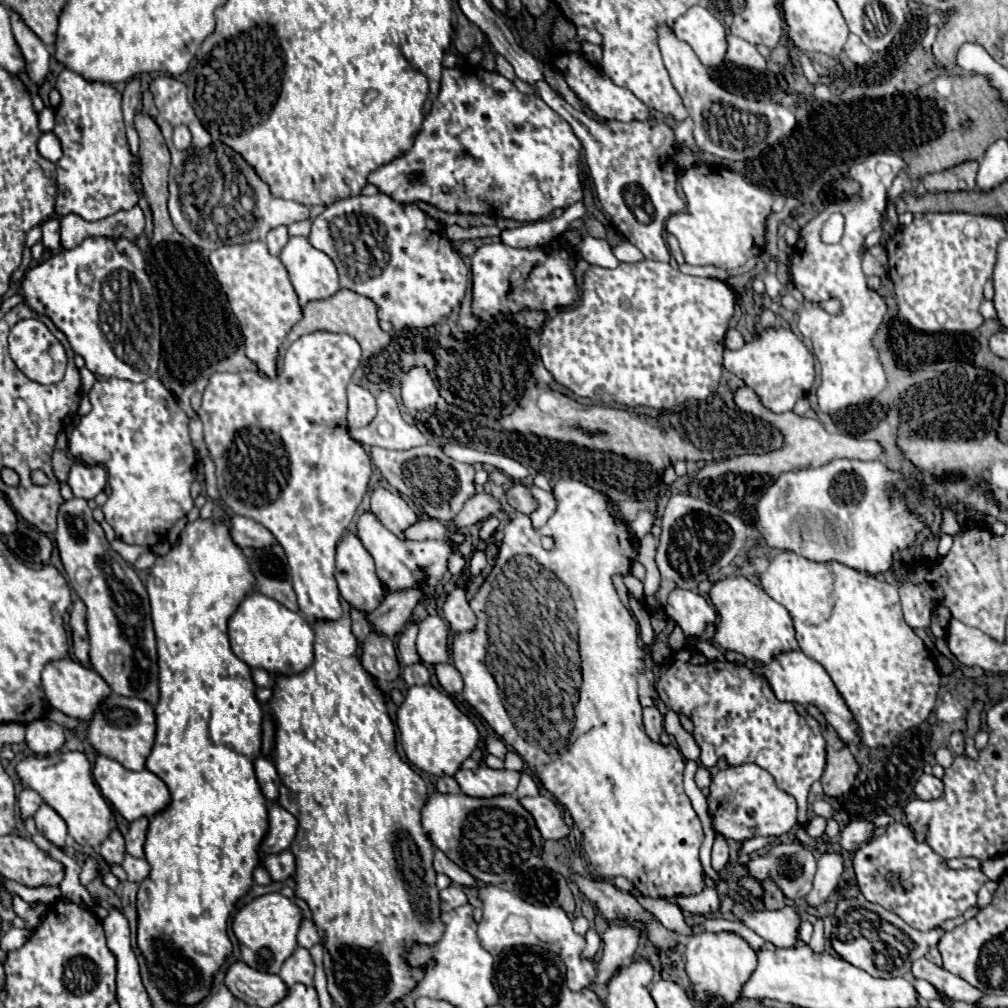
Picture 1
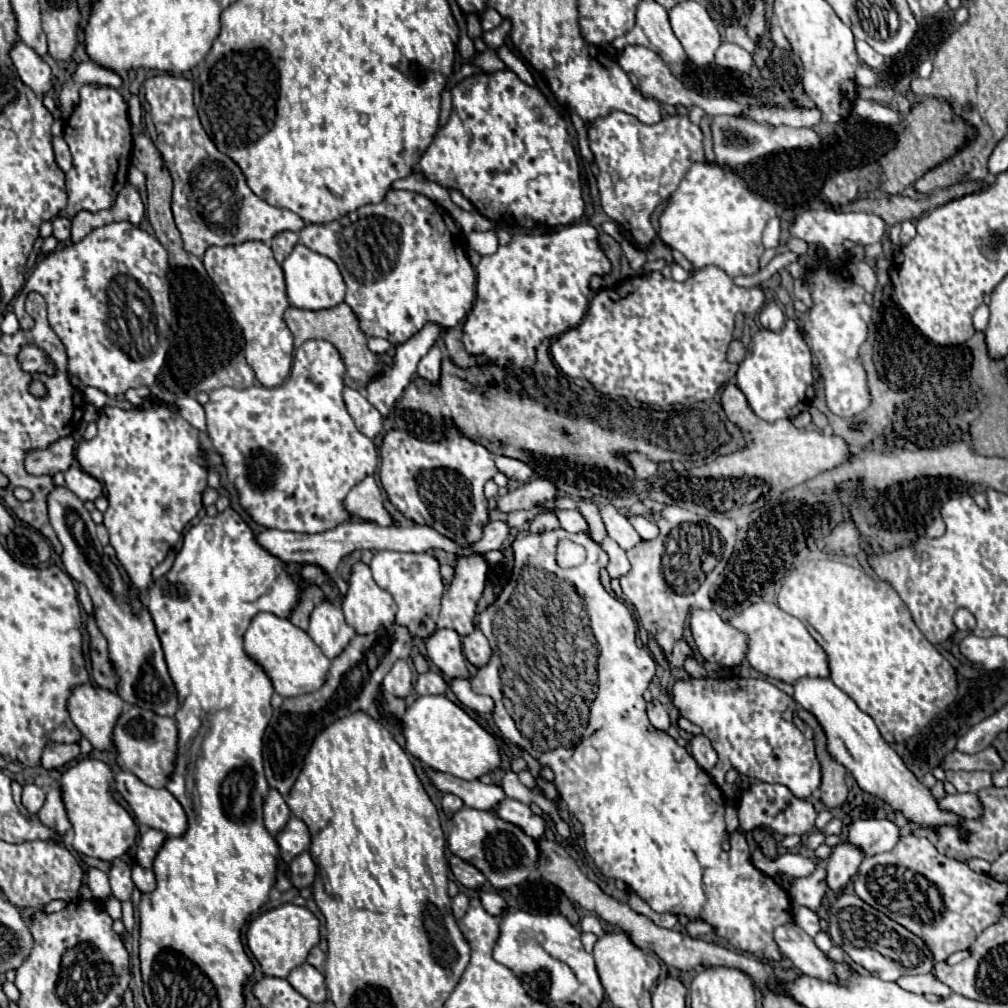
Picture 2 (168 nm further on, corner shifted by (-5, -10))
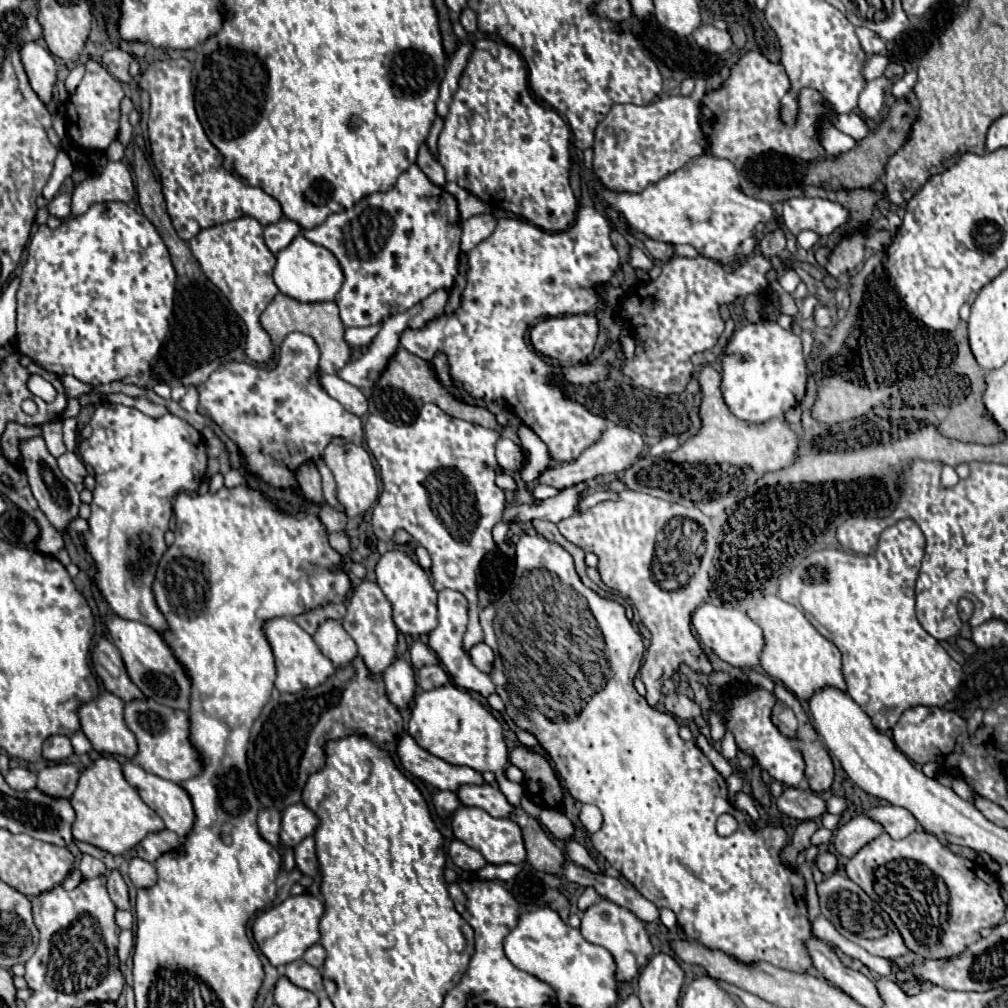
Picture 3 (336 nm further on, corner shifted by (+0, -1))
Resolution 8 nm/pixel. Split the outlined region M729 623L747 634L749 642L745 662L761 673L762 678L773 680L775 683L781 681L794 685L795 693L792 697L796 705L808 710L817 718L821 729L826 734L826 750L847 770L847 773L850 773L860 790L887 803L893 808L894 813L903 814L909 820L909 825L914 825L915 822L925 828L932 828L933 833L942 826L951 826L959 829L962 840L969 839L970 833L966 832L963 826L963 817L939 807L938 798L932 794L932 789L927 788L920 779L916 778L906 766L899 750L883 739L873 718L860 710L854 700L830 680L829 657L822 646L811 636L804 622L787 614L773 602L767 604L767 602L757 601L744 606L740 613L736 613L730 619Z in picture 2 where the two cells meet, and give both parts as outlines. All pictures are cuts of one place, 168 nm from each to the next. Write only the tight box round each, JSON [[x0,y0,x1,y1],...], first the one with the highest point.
[[729,602,830,683],[792,678,970,840]]

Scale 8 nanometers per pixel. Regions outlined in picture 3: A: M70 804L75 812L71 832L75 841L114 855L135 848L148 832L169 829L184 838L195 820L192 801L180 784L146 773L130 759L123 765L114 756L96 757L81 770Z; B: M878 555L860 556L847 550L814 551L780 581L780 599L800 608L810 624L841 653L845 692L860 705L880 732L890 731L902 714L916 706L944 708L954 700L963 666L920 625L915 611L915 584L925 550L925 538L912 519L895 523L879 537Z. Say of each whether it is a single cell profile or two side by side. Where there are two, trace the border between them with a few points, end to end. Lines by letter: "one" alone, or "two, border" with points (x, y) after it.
A: two, border (122, 765), (121, 770), (125, 780), (159, 816), (165, 828)
B: one

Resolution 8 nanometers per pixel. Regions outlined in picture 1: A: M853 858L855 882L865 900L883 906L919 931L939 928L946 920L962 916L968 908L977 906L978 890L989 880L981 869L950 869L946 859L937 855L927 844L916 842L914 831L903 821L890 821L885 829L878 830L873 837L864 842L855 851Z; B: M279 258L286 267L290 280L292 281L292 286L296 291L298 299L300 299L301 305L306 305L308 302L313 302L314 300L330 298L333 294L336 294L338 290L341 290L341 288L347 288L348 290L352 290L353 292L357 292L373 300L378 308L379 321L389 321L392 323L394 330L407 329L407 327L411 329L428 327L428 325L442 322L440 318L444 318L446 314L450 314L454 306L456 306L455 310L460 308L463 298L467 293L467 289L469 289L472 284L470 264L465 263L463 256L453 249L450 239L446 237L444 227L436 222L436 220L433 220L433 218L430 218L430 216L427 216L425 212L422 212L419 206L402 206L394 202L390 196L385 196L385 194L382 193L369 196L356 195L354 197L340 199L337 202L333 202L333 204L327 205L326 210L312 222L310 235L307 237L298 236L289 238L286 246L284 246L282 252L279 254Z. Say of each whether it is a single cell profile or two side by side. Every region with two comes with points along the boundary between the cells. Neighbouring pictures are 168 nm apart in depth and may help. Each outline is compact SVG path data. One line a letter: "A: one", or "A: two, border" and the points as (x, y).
A: one
B: two, border (307, 237), (316, 248), (320, 249), (331, 260), (336, 268), (338, 283), (341, 287)

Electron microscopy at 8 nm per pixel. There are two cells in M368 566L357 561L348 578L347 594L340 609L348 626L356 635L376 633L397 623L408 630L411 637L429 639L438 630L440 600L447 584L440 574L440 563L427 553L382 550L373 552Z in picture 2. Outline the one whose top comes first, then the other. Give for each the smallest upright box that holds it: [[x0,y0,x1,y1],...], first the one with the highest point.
[[369,550,447,639],[340,561,397,635]]

